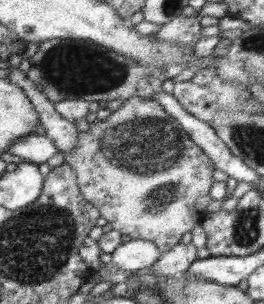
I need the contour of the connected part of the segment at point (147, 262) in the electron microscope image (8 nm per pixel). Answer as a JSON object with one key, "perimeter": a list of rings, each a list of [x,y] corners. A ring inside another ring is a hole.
{"perimeter":[[[130,240],[114,249],[112,264],[118,270],[128,270],[131,274],[152,267],[162,256],[162,251],[147,240]]]}

